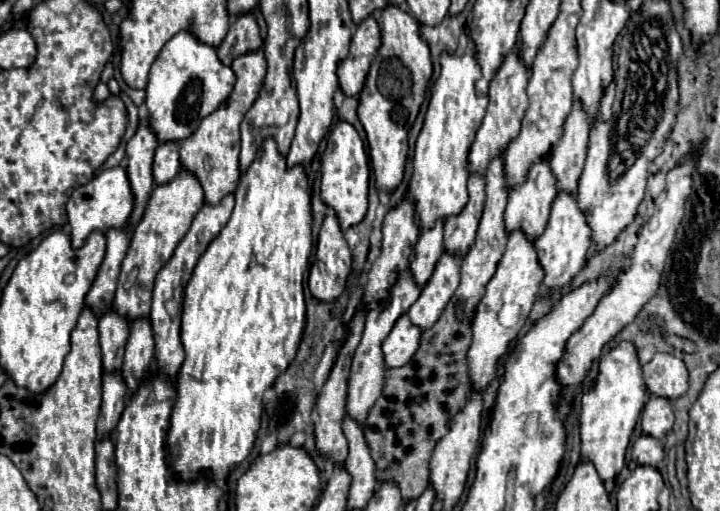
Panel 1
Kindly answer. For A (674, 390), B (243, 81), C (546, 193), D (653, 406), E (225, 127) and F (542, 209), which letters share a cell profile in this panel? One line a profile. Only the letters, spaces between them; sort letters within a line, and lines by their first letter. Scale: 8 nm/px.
A
B E
C F
D

